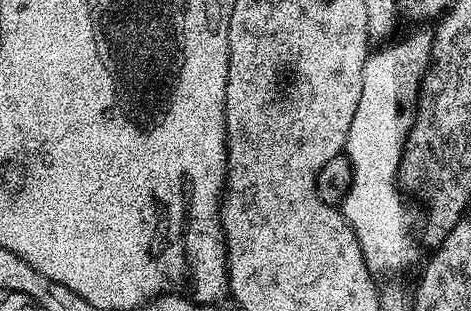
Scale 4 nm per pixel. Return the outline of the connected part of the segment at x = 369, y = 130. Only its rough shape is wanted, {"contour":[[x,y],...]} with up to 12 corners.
{"contour":[[429,34],[366,60],[340,210],[371,272],[419,266],[396,180]]}

